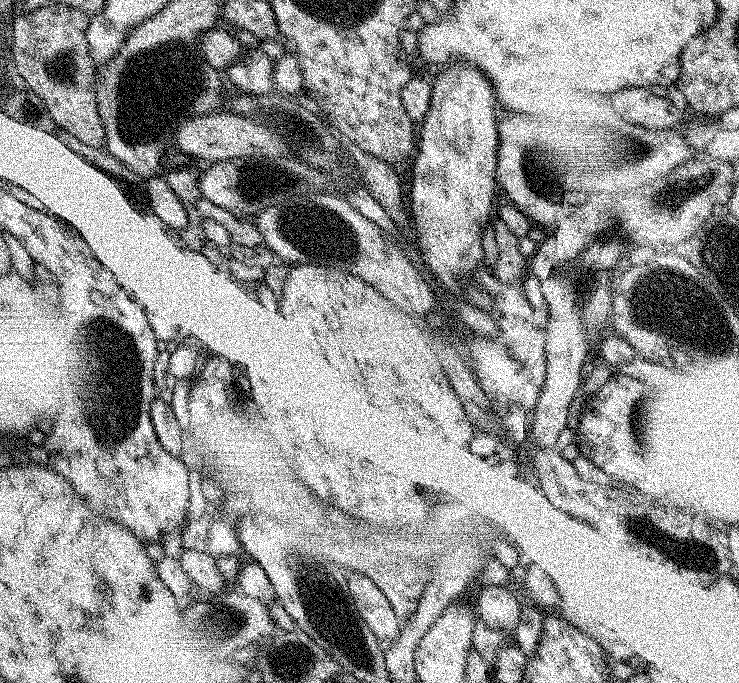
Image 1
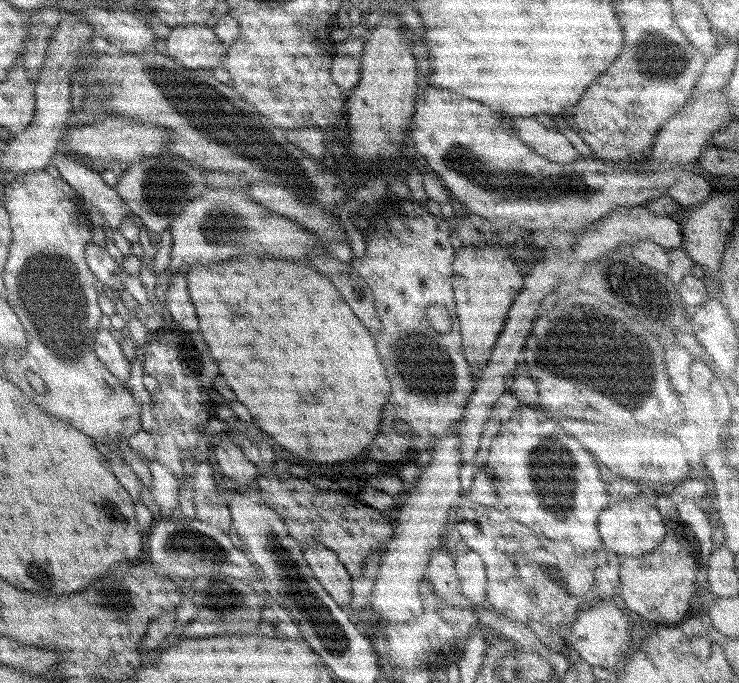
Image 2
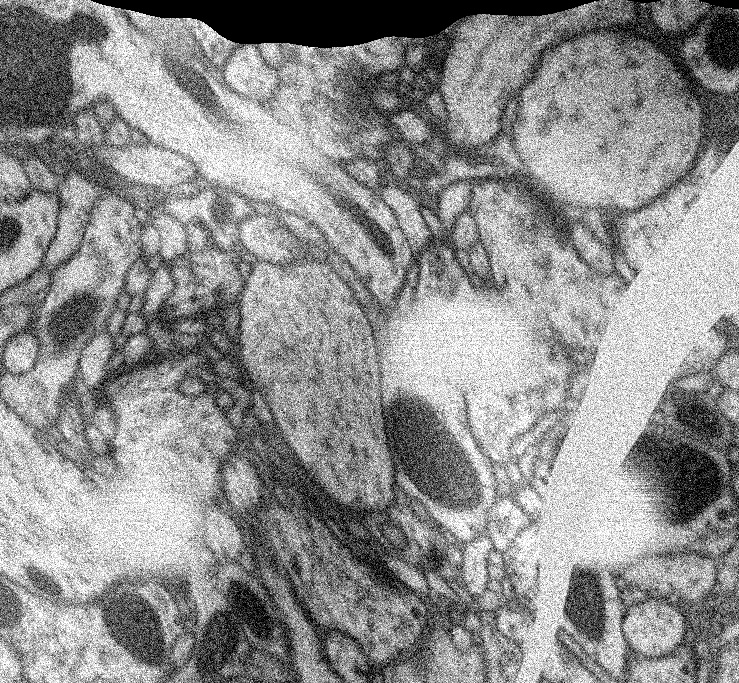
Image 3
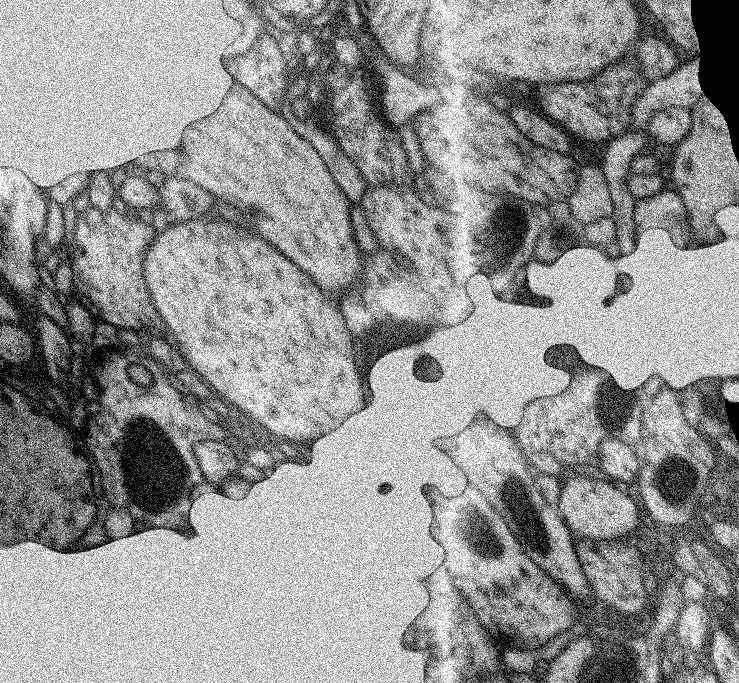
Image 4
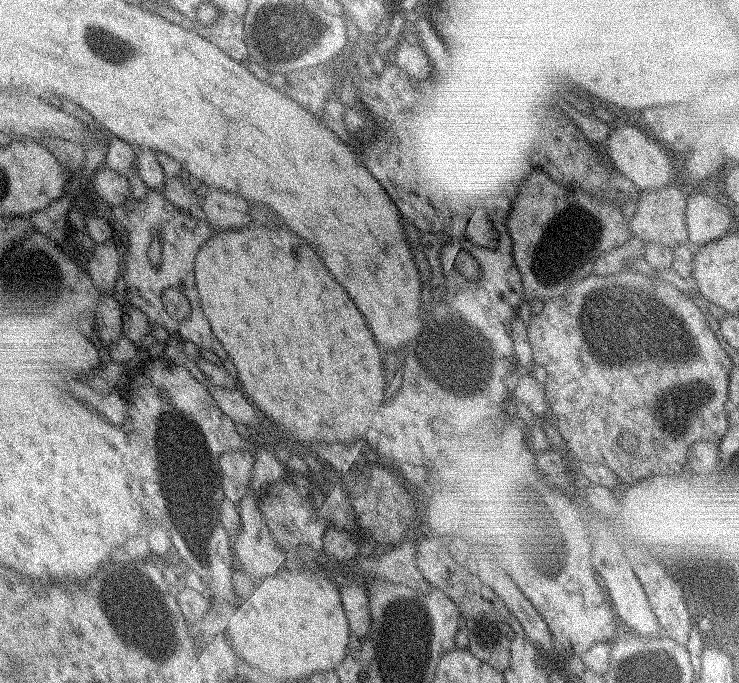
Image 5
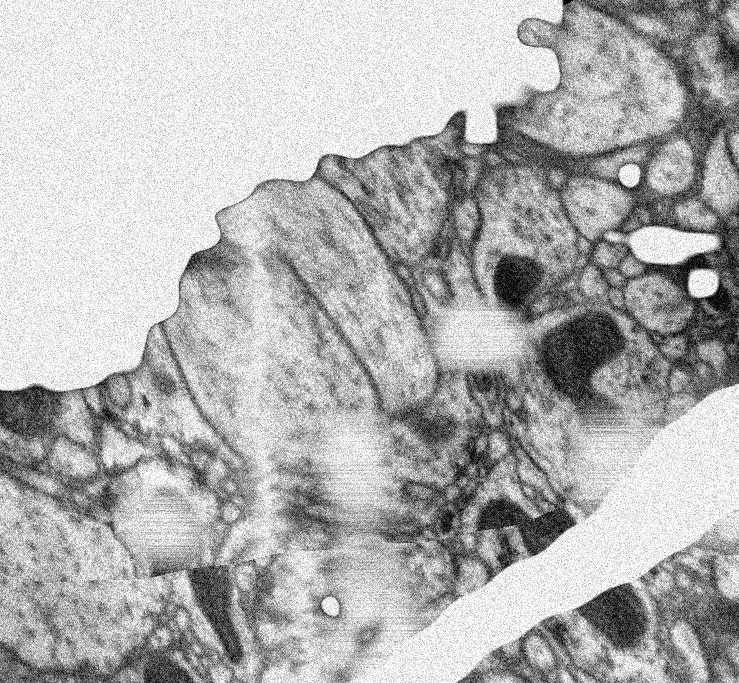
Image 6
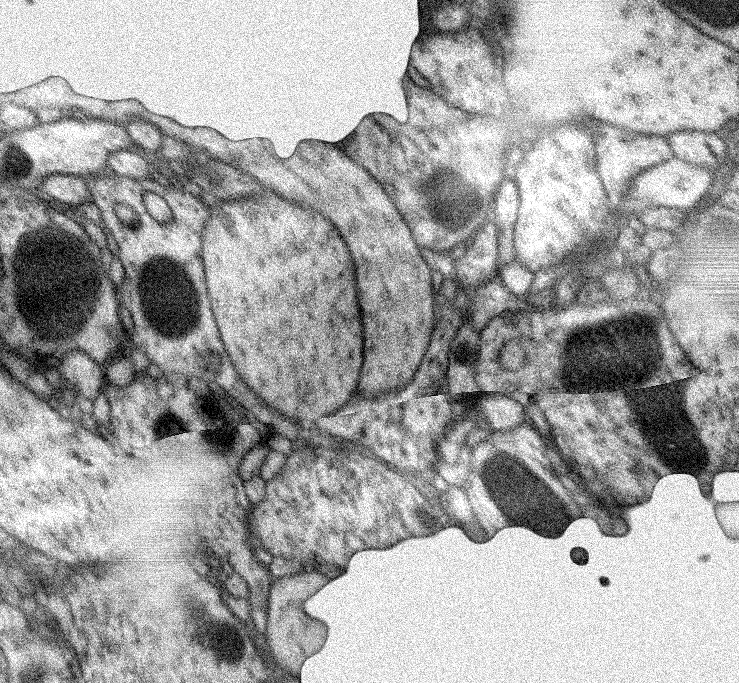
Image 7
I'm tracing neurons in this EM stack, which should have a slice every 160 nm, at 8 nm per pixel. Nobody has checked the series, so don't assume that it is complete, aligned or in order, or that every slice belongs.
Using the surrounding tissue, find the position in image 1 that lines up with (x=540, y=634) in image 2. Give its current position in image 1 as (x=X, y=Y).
(x=599, y=661)

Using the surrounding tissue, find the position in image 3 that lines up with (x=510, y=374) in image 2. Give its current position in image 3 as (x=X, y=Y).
(x=528, y=488)

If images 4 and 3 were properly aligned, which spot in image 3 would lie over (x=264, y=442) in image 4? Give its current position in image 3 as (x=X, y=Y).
(x=289, y=465)

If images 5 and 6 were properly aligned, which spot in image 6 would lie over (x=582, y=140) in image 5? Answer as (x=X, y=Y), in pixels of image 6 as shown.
(x=522, y=195)

